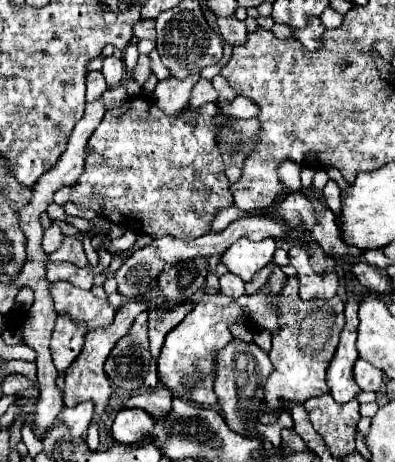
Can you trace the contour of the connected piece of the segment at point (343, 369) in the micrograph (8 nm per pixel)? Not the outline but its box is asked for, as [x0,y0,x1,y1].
[327,271,361,403]

